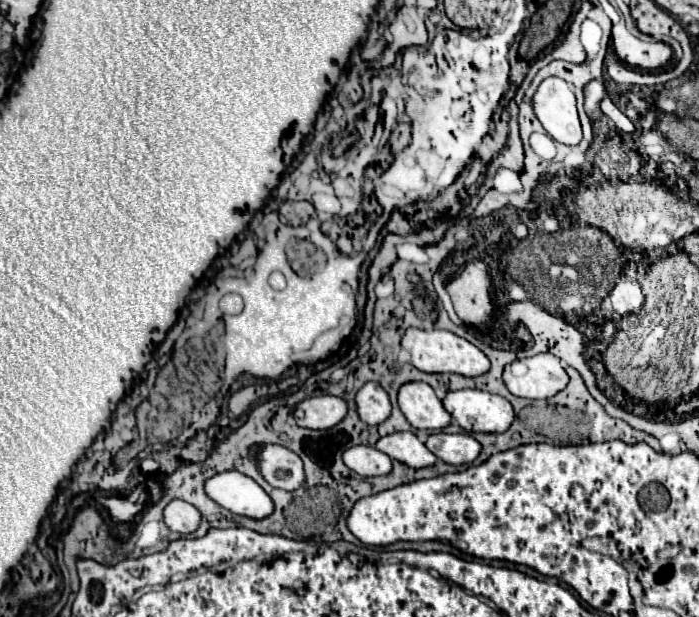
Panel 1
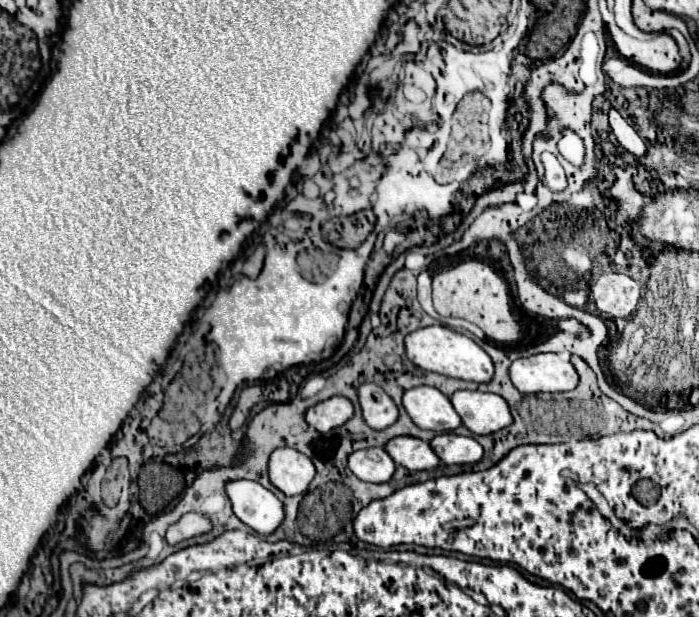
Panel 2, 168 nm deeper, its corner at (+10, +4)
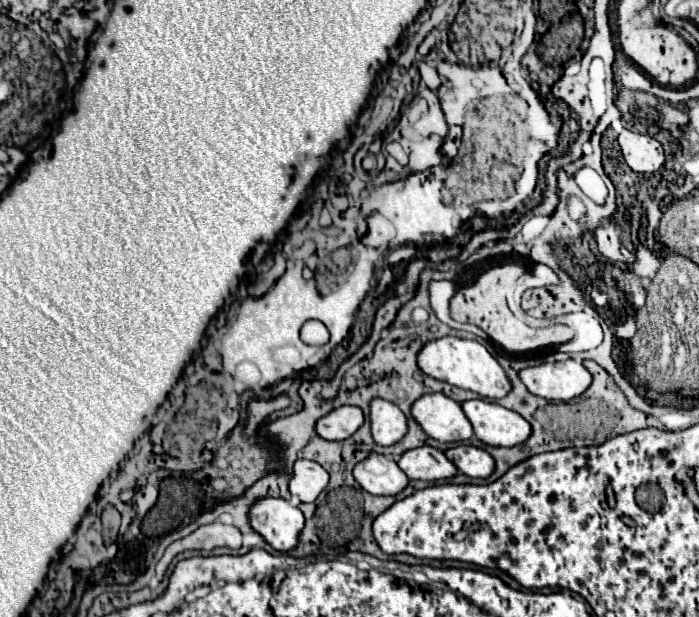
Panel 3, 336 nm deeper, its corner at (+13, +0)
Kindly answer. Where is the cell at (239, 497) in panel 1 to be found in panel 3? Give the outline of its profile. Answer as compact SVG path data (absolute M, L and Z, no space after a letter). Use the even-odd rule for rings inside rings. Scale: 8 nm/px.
M258 499L250 511L252 529L280 553L290 553L296 549L304 521L306 519L298 509L298 503L286 499Z

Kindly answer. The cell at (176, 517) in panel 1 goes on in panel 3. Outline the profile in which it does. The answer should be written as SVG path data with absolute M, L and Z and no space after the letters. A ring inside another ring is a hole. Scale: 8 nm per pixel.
M212 523L212 525L204 525L198 531L194 531L192 535L188 535L186 539L180 539L176 543L172 543L164 557L160 559L160 563L156 565L156 579L162 581L164 573L168 569L168 565L172 563L172 559L182 553L182 551L192 551L192 549L206 549L212 551L216 547L230 547L230 549L240 549L242 547L242 533L234 527L234 525L224 525L224 523Z

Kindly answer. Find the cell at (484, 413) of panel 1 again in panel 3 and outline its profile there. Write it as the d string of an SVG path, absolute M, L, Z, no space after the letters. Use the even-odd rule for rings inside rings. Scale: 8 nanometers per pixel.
M482 399L462 403L466 417L474 427L474 435L494 447L514 447L532 435L532 425L516 411Z

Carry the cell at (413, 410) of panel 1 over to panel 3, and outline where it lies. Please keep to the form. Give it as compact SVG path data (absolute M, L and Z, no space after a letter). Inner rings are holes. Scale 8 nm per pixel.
M442 393L420 397L412 405L412 417L436 441L458 443L470 439L474 433L462 405Z

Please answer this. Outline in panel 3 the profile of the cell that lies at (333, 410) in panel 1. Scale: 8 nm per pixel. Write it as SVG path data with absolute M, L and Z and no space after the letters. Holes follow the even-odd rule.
M338 407L330 415L316 423L316 433L328 441L342 441L352 437L364 425L364 413L360 407Z

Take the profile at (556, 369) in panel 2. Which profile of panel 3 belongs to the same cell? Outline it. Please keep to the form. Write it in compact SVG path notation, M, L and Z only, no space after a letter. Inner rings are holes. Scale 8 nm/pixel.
M566 359L558 363L542 363L520 371L520 379L530 393L550 401L570 401L580 397L592 383L592 373L582 361Z

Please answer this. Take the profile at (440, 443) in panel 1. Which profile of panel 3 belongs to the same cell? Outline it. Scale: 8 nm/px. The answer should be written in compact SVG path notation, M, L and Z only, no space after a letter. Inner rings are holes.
M458 445L446 451L446 457L468 477L486 479L494 473L494 459L488 451L472 445Z

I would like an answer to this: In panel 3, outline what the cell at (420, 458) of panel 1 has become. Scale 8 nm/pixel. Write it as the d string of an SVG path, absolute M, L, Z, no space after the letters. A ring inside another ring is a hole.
M434 447L410 449L402 455L398 465L410 479L422 479L422 481L450 479L458 473L458 467L452 461L448 461L448 457L442 451Z

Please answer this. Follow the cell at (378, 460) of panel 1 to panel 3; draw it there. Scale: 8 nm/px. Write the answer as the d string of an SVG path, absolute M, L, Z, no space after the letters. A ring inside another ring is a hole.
M370 453L360 461L354 467L354 479L372 495L398 495L408 485L408 477L398 463L380 453Z

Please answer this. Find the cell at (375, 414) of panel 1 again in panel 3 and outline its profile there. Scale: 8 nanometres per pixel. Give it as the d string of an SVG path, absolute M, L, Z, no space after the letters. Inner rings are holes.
M374 399L370 405L370 421L372 421L372 437L382 447L396 445L408 433L408 419L398 409L384 399Z

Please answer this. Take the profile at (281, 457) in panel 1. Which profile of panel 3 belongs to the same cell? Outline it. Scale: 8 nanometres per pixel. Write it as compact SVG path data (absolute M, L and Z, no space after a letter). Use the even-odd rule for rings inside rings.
M298 459L294 465L294 475L290 479L290 493L302 503L312 503L328 487L328 481L330 475L322 465Z

